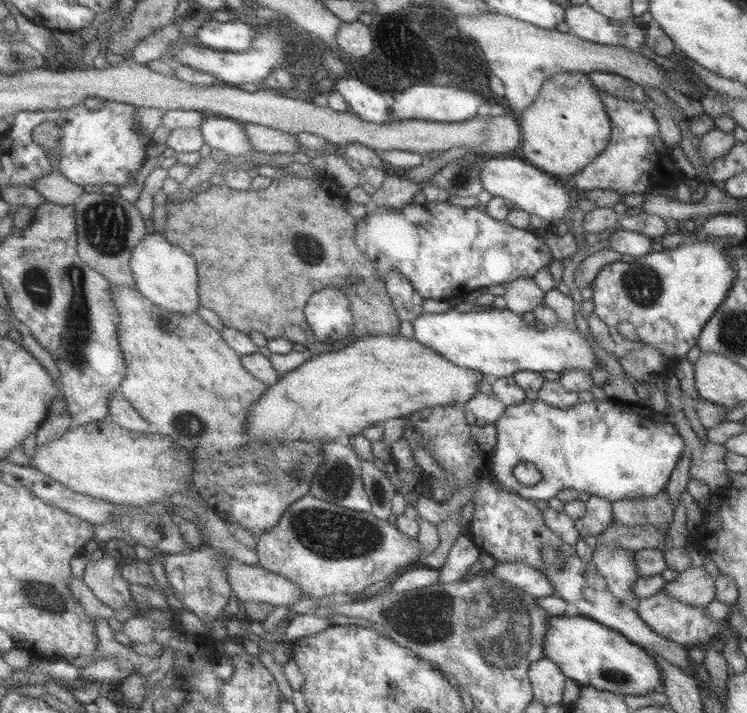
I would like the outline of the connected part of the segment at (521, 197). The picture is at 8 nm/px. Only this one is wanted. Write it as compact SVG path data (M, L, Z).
M496 156L486 159L483 162L482 178L485 190L493 197L507 198L512 206L520 206L522 210L540 216L546 222L558 223L570 208L568 189L574 186L564 179L542 172L521 156Z

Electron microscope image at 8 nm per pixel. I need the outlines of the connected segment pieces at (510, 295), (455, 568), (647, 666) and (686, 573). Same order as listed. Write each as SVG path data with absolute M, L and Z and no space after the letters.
M532 277L520 278L507 285L507 292L504 295L508 309L521 316L544 305L544 296L545 293L536 285Z
M470 534L461 535L453 545L447 563L442 569L444 584L454 584L466 579L470 568L474 568L480 560L482 549L474 542Z
M582 615L551 616L547 622L544 651L548 659L558 663L563 673L580 686L592 685L620 695L648 695L663 686L661 672L646 649L617 630Z
M703 567L683 570L661 592L690 606L706 607L714 600L715 578Z

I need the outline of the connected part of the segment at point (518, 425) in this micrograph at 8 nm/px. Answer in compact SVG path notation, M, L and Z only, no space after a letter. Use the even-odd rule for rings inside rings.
M526 398L522 404L509 406L506 409L506 414L498 420L496 426L499 433L499 445L497 453L495 454L493 474L500 480L500 482L508 486L508 488L512 488L512 490L514 490L515 493L518 493L522 498L533 502L535 502L535 500L548 501L550 498L554 498L554 496L556 497L559 490L564 490L565 488L573 488L579 493L586 492L586 494L590 494L595 497L602 497L612 502L624 499L651 497L652 495L658 494L662 489L666 489L669 484L674 482L675 475L673 470L676 468L676 463L680 458L680 453L685 445L683 438L678 434L678 431L676 431L676 425L674 425L674 423L670 423L670 421L666 419L666 415L659 414L658 412L657 414L654 414L654 412L648 412L648 406L638 408L635 411L634 408L632 408L632 412L628 412L628 405L623 406L622 403L619 404L619 401L616 402L614 400L600 401L593 399L590 402L583 402L579 400L578 403L570 408L560 408L552 406L551 404L548 404L540 399L532 401ZM520 462L534 463L534 466L536 466L536 468L538 468L541 472L542 479L539 483L534 486L526 486L520 483L520 480L514 476L514 468L516 468Z

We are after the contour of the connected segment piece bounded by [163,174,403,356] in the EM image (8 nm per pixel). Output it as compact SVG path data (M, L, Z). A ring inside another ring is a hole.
M286 174L259 191L238 190L226 183L216 183L205 191L196 192L194 198L174 203L168 209L168 221L163 234L170 242L184 247L200 262L203 306L215 311L227 327L248 335L258 330L269 340L287 337L290 342L306 346L317 356L330 352L331 348L312 329L306 306L312 294L324 286L336 284L342 286L340 290L350 293L356 329L349 343L354 344L370 335L400 335L403 326L403 319L400 312L396 311L395 300L390 295L386 280L382 280L375 262L356 242L359 220L346 209L347 200L344 188L330 175L306 178ZM352 276L358 276L362 282L354 284Z

